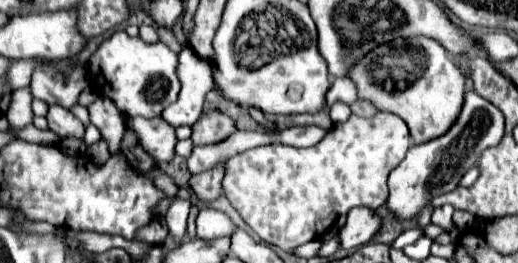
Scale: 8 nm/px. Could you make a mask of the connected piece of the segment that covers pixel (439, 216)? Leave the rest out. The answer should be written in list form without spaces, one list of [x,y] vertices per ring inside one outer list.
[[[440,206],[440,208],[436,208],[434,210],[434,214],[432,214],[432,224],[438,224],[438,226],[442,226],[446,232],[450,232],[450,230],[454,230],[456,226],[454,226],[454,222],[452,222],[452,212],[454,212],[454,208],[452,206]]]

